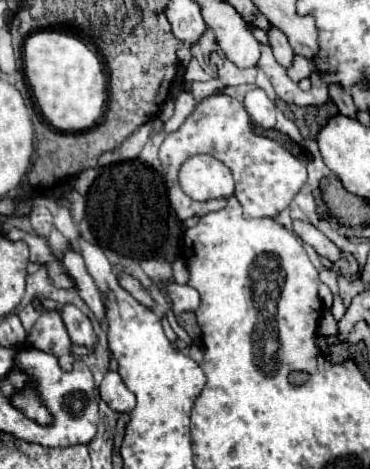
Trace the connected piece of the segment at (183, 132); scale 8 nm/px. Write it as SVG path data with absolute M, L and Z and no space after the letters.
M217 94L217 96L207 96L203 98L193 114L181 124L177 132L171 132L165 136L161 148L159 148L159 160L165 168L165 178L167 178L167 188L169 188L169 200L173 210L181 220L187 220L195 214L203 216L213 210L221 210L227 200L207 200L207 202L195 202L183 194L179 186L179 170L183 162L189 156L195 154L209 154L221 162L233 172L235 180L235 198L243 206L243 214L247 218L263 218L263 216L277 216L281 210L285 210L295 194L303 188L307 182L307 168L305 164L295 158L285 146L279 142L257 136L251 128L251 124L245 122L245 108L241 102L227 94Z

